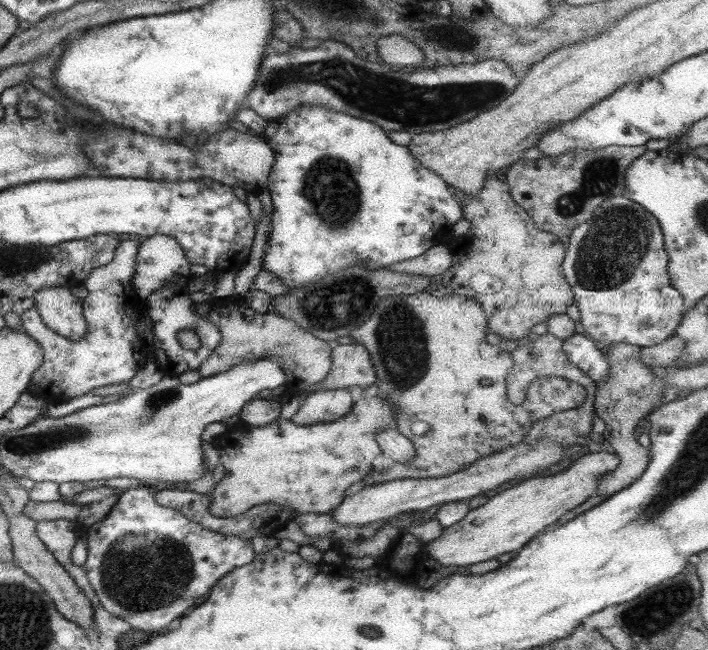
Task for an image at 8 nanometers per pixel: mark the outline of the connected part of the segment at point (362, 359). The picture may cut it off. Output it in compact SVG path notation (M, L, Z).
M355 343L338 345L330 350L330 362L332 364L329 372L319 385L306 389L302 393L297 393L290 388L289 394L293 397L299 394L304 399L315 391L345 389L349 386L367 388L376 382L375 370L363 346Z

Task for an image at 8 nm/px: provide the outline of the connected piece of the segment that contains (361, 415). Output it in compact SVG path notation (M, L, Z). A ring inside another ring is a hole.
M379 396L361 398L343 417L313 426L296 425L280 417L258 427L237 424L237 428L219 434L211 442L218 452L218 464L226 472L205 495L209 512L229 518L263 503L285 506L283 509L289 509L292 517L305 512L331 512L343 500L343 488L361 482L371 470L373 458L382 454L375 435L389 427L397 428L395 412Z

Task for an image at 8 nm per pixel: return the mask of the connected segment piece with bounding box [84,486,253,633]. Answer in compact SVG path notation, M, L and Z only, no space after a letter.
M137 486L124 490L118 495L117 502L111 507L111 510L106 514L103 520L93 523L89 529L87 529L87 556L84 562L84 568L87 570L87 578L91 588L97 595L100 605L111 615L117 618L122 618L127 624L129 624L131 631L153 630L153 632L161 633L165 630L166 626L175 620L175 618L181 618L185 614L185 610L189 607L193 607L194 601L207 594L209 589L219 578L223 578L223 575L231 572L235 567L246 565L251 562L253 557L252 546L249 540L245 538L239 538L235 534L219 534L213 530L207 530L203 528L199 523L191 522L187 520L181 513L176 510L161 506L155 502L155 494L149 491L148 486Z

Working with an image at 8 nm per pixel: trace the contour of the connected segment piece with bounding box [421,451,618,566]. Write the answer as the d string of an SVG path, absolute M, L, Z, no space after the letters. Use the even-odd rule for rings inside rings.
M600 451L580 455L566 470L555 474L523 478L522 482L469 510L458 523L444 528L439 537L422 545L421 552L441 566L469 566L505 552L519 551L531 538L553 526L565 512L591 497L599 477L617 465L618 459L613 453Z

